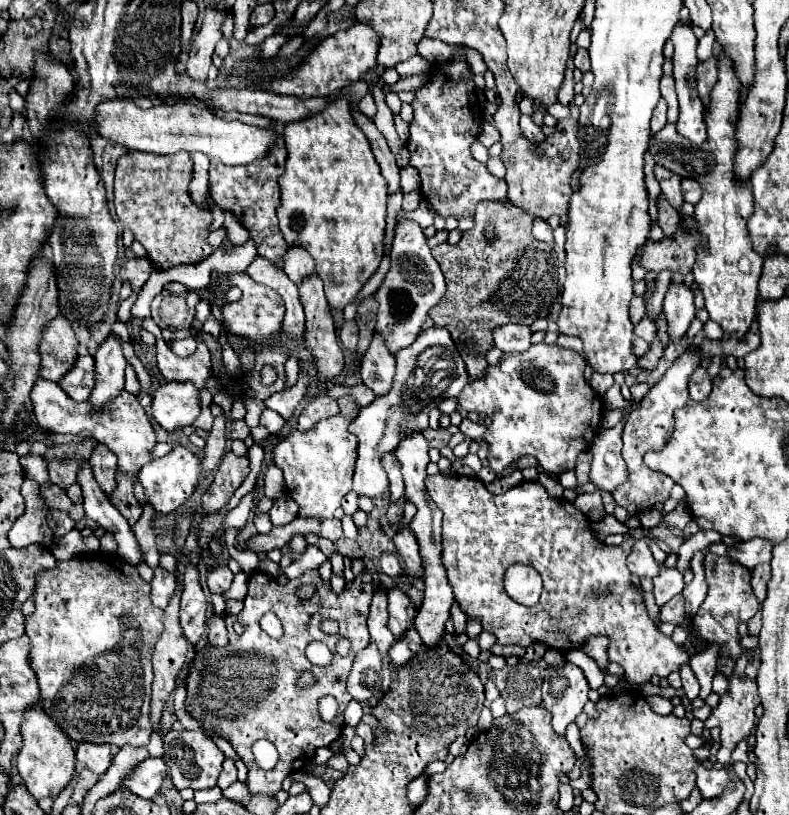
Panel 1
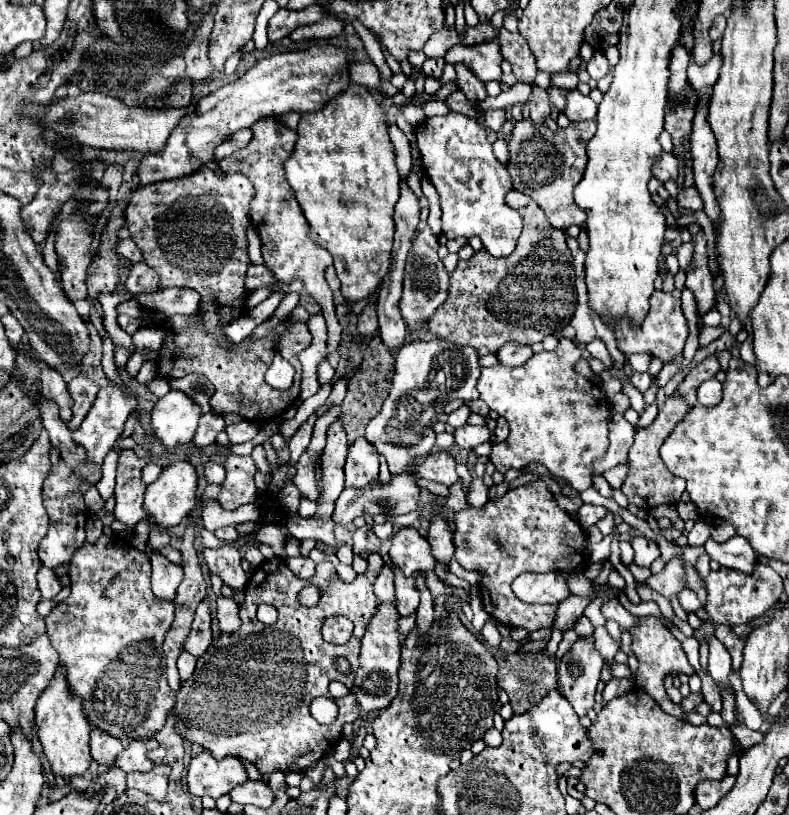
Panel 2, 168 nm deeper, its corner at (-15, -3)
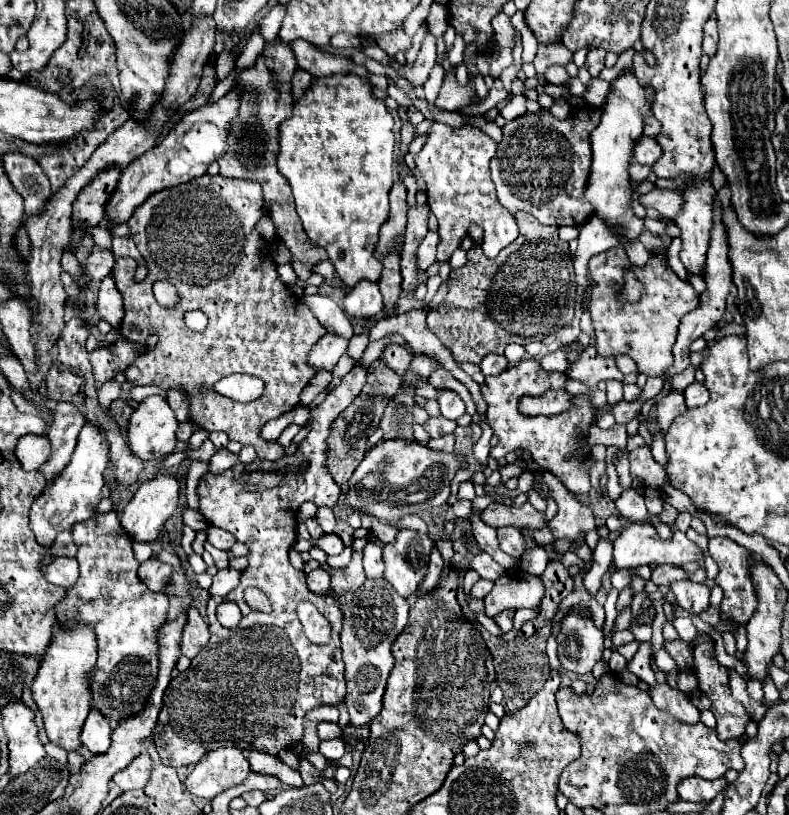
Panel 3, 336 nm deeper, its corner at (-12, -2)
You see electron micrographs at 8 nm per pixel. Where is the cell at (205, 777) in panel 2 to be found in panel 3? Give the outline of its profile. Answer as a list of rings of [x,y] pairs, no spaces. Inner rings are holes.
[[[217,749],[205,755],[189,773],[185,787],[201,799],[215,799],[219,793],[241,785],[249,775],[249,763],[241,749]]]

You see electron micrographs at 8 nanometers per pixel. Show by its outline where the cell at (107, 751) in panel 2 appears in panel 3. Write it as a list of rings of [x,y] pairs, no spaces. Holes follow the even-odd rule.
[[[99,711],[89,713],[85,727],[81,731],[81,743],[95,755],[105,753],[109,749],[109,745],[111,745],[111,725]]]

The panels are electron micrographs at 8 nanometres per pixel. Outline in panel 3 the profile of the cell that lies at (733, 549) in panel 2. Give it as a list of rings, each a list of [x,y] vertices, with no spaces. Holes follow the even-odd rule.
[[[633,523],[633,525],[625,527],[617,535],[617,539],[613,541],[614,572],[619,569],[637,569],[641,565],[651,565],[651,563],[657,563],[657,565],[675,563],[681,567],[681,565],[692,561],[705,563],[705,549],[701,549],[697,543],[690,541],[681,531],[674,533],[671,541],[663,541],[651,523]]]

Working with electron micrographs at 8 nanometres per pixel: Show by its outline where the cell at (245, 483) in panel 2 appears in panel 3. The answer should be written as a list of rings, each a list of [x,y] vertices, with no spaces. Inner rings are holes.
[[[219,449],[219,451],[209,459],[209,471],[211,471],[213,475],[221,475],[221,473],[233,469],[235,465],[239,465],[239,457],[233,455],[233,453],[227,451],[227,449]]]

